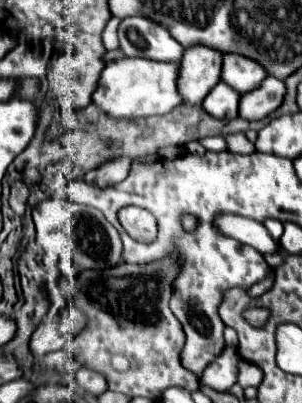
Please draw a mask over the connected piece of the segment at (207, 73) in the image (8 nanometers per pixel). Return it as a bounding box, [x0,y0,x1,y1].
[179,45,223,105]

